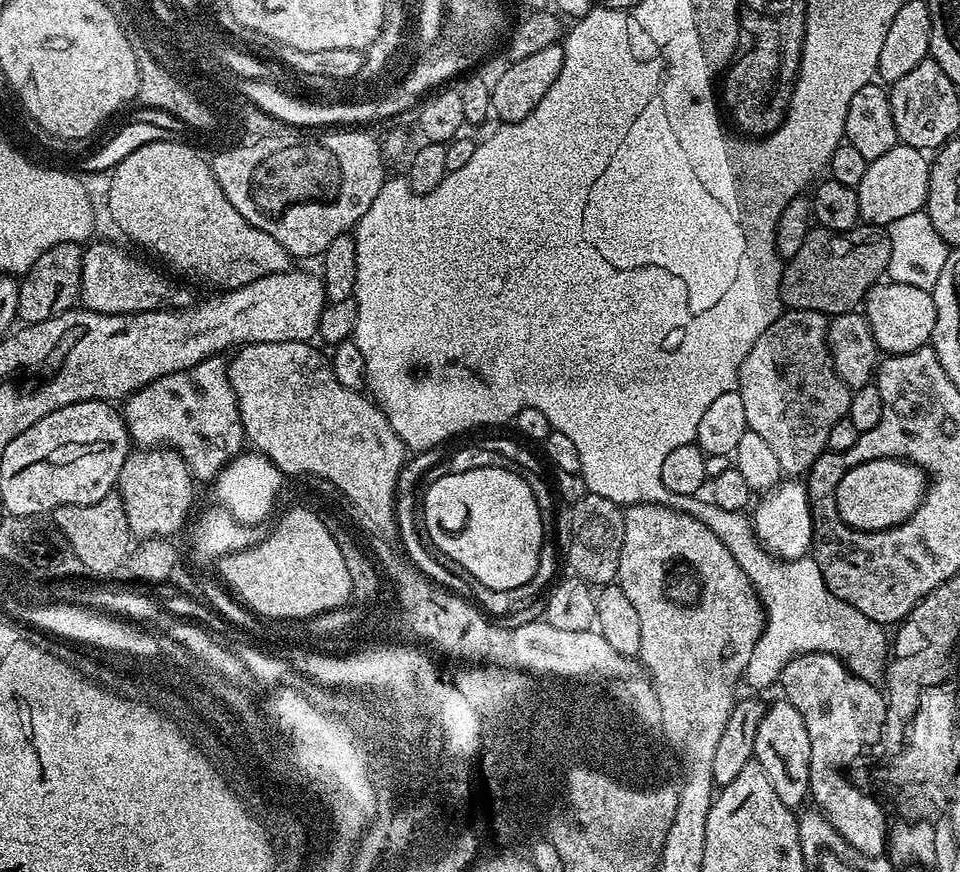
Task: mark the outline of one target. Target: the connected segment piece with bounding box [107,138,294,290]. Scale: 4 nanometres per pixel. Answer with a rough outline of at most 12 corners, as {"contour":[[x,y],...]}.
{"contour":[[158,140],[111,170],[107,215],[182,275],[241,288],[293,257],[211,163]]}

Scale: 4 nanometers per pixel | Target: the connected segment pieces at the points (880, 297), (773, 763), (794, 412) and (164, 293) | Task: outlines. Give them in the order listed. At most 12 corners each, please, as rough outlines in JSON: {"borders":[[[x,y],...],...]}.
{"borders":[[[877,282],[862,311],[889,356],[934,334],[926,289]],[[785,698],[768,704],[754,760],[796,810],[810,796],[810,734]],[[790,308],[740,367],[748,430],[800,478],[853,389],[823,312]],[[89,243],[79,303],[126,314],[192,296],[121,245]]]}

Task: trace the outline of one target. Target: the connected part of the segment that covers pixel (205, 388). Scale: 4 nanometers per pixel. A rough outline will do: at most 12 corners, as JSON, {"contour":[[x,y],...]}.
{"contour":[[223,355],[123,401],[129,437],[200,482],[246,448]]}

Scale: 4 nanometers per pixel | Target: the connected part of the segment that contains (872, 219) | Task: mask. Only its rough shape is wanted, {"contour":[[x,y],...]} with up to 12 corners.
{"contour":[[897,142],[856,188],[861,221],[927,205],[930,160]]}

